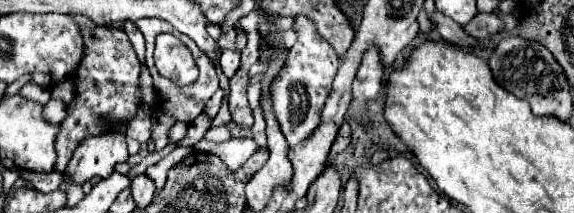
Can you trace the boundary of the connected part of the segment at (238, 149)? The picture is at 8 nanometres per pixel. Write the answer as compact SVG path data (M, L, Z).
M201 139L195 145L195 149L219 155L227 163L227 167L235 171L259 149L259 145L253 139L229 139L225 143L213 143L213 141Z

